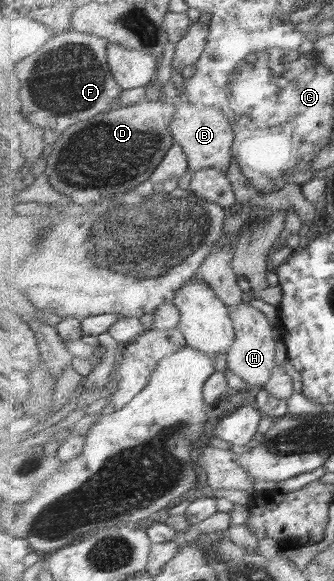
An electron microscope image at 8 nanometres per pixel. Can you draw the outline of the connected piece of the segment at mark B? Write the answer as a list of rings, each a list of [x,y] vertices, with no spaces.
[[[179,69],[170,70],[170,79],[173,79],[180,88],[181,94],[173,101],[177,105],[174,122],[170,129],[174,134],[175,141],[180,144],[187,155],[190,170],[193,174],[202,169],[213,168],[221,171],[229,170],[231,158],[234,156],[234,144],[237,135],[234,133],[234,127],[230,123],[228,116],[216,107],[203,106],[202,104],[193,104],[187,96],[184,89],[184,78]]]

